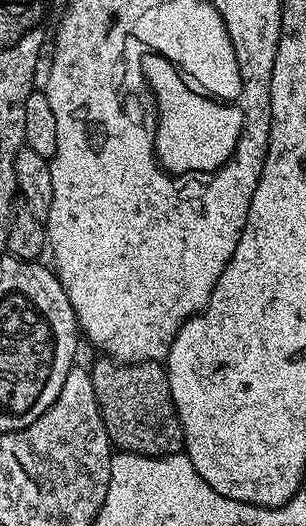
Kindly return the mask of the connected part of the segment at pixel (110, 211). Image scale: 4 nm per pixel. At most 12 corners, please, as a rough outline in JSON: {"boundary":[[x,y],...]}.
{"boundary":[[56,120],[53,271],[81,335],[165,361],[240,242],[268,146],[168,180]]}

